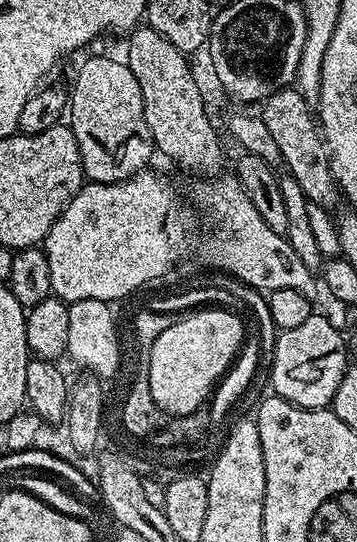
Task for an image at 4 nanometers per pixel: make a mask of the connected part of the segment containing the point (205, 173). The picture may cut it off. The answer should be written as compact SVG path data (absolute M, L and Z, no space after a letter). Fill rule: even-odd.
M148 25L133 28L129 39L127 62L135 81L139 81L139 93L143 93L143 113L147 129L151 129L153 146L173 163L178 163L185 171L197 175L193 177L217 177L222 174L225 151L221 139L205 112L201 100L201 87L189 68L186 52L175 49L167 37L155 33Z

